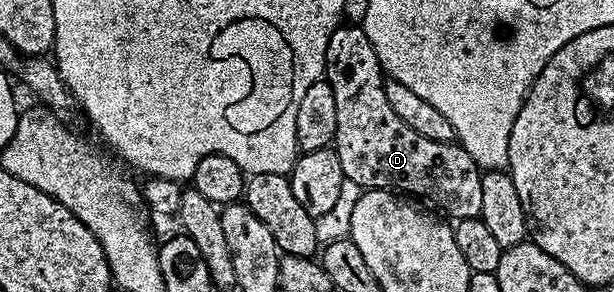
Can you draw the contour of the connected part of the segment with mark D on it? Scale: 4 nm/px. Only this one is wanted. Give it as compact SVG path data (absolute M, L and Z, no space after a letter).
M345 22L331 34L327 44L323 79L331 86L331 94L335 94L335 134L332 147L337 149L339 166L343 166L346 180L355 182L363 190L387 188L401 194L408 194L410 197L422 196L423 199L438 204L446 212L444 215L453 216L454 221L480 217L483 206L482 169L477 167L471 154L467 154L467 150L460 144L435 142L431 138L423 138L423 134L415 134L415 130L405 125L395 115L395 110L387 106L385 93L387 77L381 71L375 46L371 46L364 27L353 22Z

